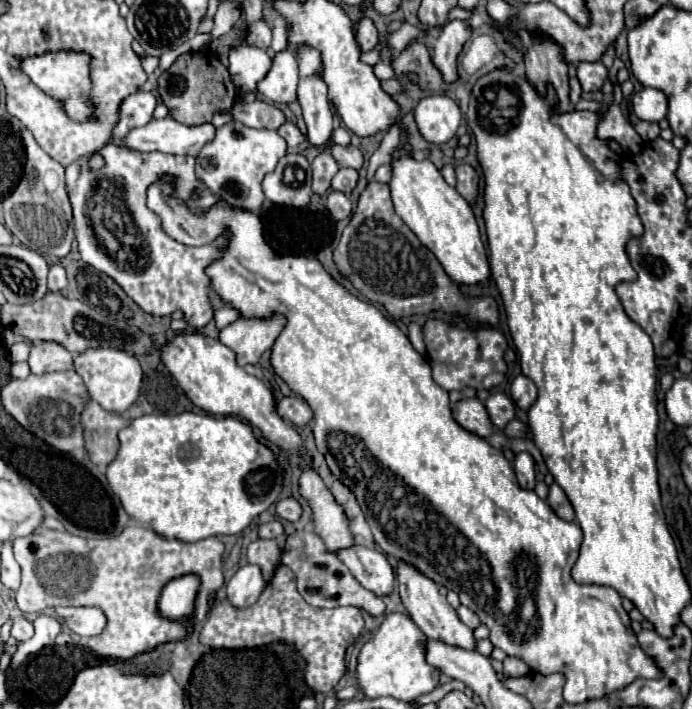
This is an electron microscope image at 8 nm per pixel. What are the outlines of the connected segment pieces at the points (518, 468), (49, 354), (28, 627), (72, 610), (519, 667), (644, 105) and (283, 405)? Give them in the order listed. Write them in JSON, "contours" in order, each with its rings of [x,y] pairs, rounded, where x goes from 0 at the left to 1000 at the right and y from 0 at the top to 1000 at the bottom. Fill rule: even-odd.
{"contours":[[[[751,638],[743,646],[743,666],[754,688],[772,688],[772,649],[763,638]]],[[[58,482],[55,488],[46,488],[40,513],[46,528],[90,525],[104,519],[104,505],[107,502],[84,482]]],[[[35,869],[20,872],[20,877],[17,877],[17,897],[20,897],[26,906],[35,906],[35,903],[46,900],[46,897],[49,897],[46,874],[43,874],[43,872],[35,872]]],[[[98,855],[98,858],[81,858],[84,872],[113,897],[133,900],[150,891],[153,886],[153,869],[139,855]]],[[[731,928],[728,931],[728,953],[760,953],[766,948],[766,942],[749,931],[749,928]]],[[[928,124],[913,135],[913,158],[925,169],[936,172],[951,172],[965,161],[965,138],[957,127],[942,127],[942,124]]],[[[410,559],[402,570],[399,570],[399,581],[413,592],[422,595],[428,601],[442,601],[451,592],[451,578],[448,573],[428,561],[428,559]]]]}

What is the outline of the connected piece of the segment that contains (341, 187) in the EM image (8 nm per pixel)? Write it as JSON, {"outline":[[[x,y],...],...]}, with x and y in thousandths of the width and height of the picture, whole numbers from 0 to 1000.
{"outline":[[[491,237],[488,245],[480,251],[480,268],[497,271],[500,276],[509,274],[509,268],[514,265],[517,257],[517,243],[509,237]]]}

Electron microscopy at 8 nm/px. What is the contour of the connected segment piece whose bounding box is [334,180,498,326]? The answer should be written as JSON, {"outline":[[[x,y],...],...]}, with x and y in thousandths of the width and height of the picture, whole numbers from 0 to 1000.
{"outline":[[[535,254],[520,274],[514,299],[497,322],[488,350],[483,353],[483,372],[514,409],[535,426],[552,429],[566,449],[595,443],[618,443],[624,437],[673,440],[679,449],[714,460],[720,454],[720,432],[711,420],[671,420],[662,403],[645,389],[630,361],[601,336],[601,330],[572,302],[564,262]]]}

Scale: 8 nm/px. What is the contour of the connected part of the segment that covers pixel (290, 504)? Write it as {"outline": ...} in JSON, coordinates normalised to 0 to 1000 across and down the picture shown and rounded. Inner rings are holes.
{"outline":[[[413,702],[413,705],[405,705],[402,714],[399,714],[399,722],[410,731],[410,733],[419,733],[419,736],[428,736],[434,733],[436,728],[436,714],[428,702]]]}

